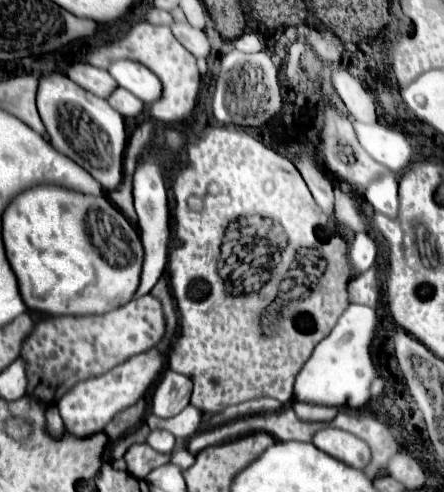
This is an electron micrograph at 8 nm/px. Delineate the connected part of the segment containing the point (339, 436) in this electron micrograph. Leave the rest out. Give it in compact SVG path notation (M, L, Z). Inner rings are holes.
M325 428L319 430L313 438L313 444L317 448L321 448L323 452L331 454L333 458L363 470L365 464L369 464L371 460L371 452L369 446L365 446L357 436L345 432L345 430L337 430L337 428Z

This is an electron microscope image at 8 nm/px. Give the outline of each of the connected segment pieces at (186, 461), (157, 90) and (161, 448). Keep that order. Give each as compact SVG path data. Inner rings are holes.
M179 448L171 454L171 460L169 460L169 462L173 462L175 466L179 466L181 470L185 470L185 468L191 466L193 454L191 454L187 448Z
M119 60L111 64L109 74L119 82L121 88L133 92L145 104L153 104L161 98L161 80L139 62Z
M153 430L147 438L147 444L157 452L171 452L175 446L175 436L167 430Z

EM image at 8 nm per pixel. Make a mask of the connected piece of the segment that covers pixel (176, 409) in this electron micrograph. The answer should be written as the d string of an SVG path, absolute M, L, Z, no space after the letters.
M165 370L161 381L156 383L151 410L161 418L177 416L187 404L187 398L193 389L192 381L183 374L175 374L173 370Z

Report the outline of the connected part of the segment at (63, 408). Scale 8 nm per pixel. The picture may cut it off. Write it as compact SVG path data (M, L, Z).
M153 348L153 350L147 350L143 354L129 358L127 362L119 364L117 368L109 370L103 376L79 382L61 400L57 400L57 408L61 412L61 418L65 422L67 432L73 432L73 436L93 436L97 432L103 432L103 428L119 412L135 406L141 398L145 398L149 388L163 374L165 366L167 366L167 356L161 350Z

